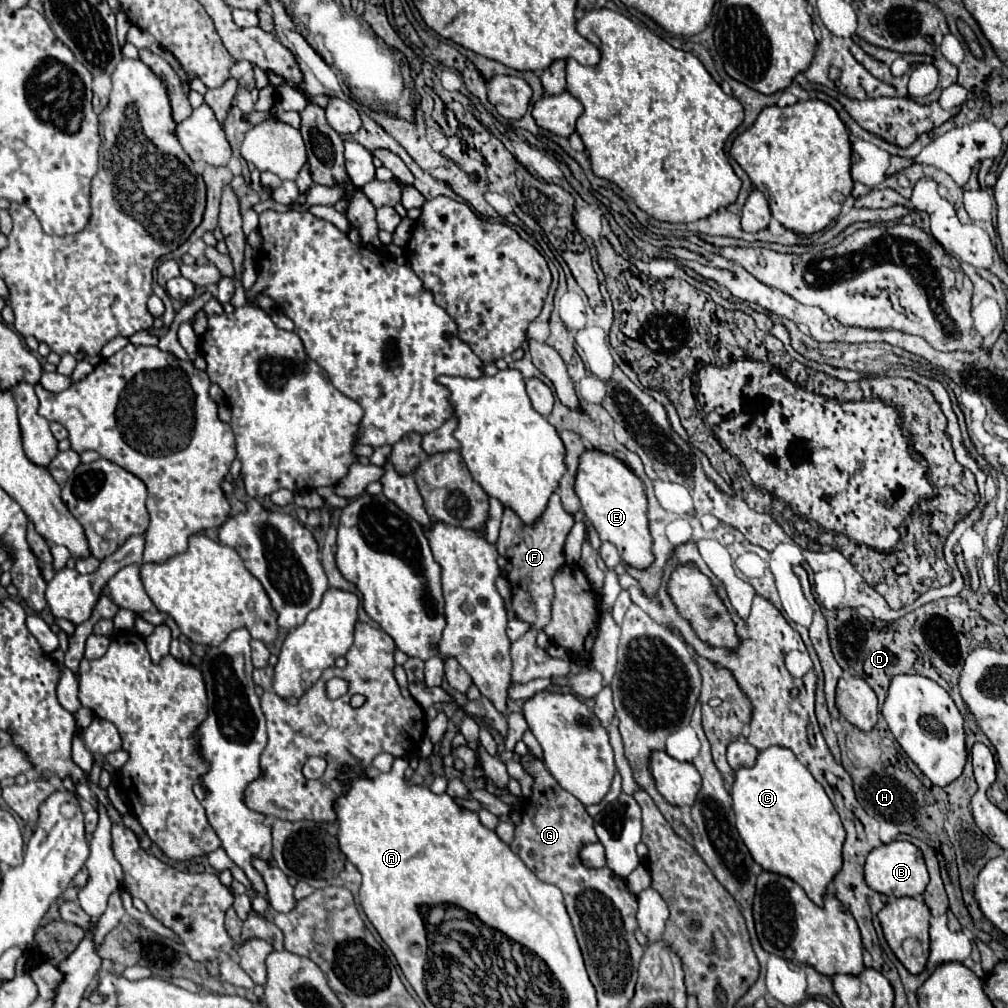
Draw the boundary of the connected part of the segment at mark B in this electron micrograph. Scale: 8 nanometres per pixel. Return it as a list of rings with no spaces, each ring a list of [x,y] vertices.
[[[895,840],[873,848],[865,862],[865,882],[869,888],[885,894],[885,896],[919,896],[925,892],[929,884],[929,872],[923,860],[921,850],[905,840]]]

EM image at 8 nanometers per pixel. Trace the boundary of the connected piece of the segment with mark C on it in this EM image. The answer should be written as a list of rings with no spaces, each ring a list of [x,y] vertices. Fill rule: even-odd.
[[[771,746],[761,750],[757,756],[757,764],[753,768],[739,768],[735,772],[735,782],[731,788],[733,812],[737,820],[739,836],[749,848],[753,860],[767,872],[781,874],[797,882],[805,894],[817,904],[823,906],[823,898],[829,892],[833,878],[841,872],[843,866],[843,842],[845,828],[841,818],[825,794],[823,786],[811,776],[811,772],[795,758],[795,754],[781,746]]]

